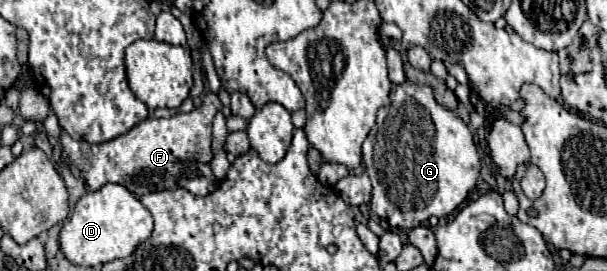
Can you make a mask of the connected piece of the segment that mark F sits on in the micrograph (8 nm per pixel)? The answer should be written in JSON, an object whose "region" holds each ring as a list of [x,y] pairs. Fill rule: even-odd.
{"region":[[[206,93],[202,107],[190,113],[176,113],[168,119],[148,117],[134,125],[128,133],[98,145],[74,141],[66,131],[62,131],[60,145],[66,157],[72,161],[72,165],[76,165],[76,169],[80,171],[88,189],[96,191],[106,183],[120,183],[136,197],[142,197],[144,193],[178,187],[178,175],[182,171],[184,159],[204,159],[204,163],[210,163],[212,121],[218,109],[222,109],[220,99],[214,93]]]}

